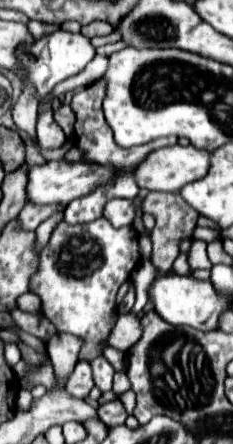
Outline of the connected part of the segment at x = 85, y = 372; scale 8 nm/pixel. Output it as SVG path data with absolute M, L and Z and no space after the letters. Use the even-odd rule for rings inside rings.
M80 360L72 372L72 376L68 378L68 384L66 384L66 390L76 396L76 398L84 398L88 396L88 392L92 390L94 386L94 380L92 380L92 370L90 370L90 364L86 360Z

